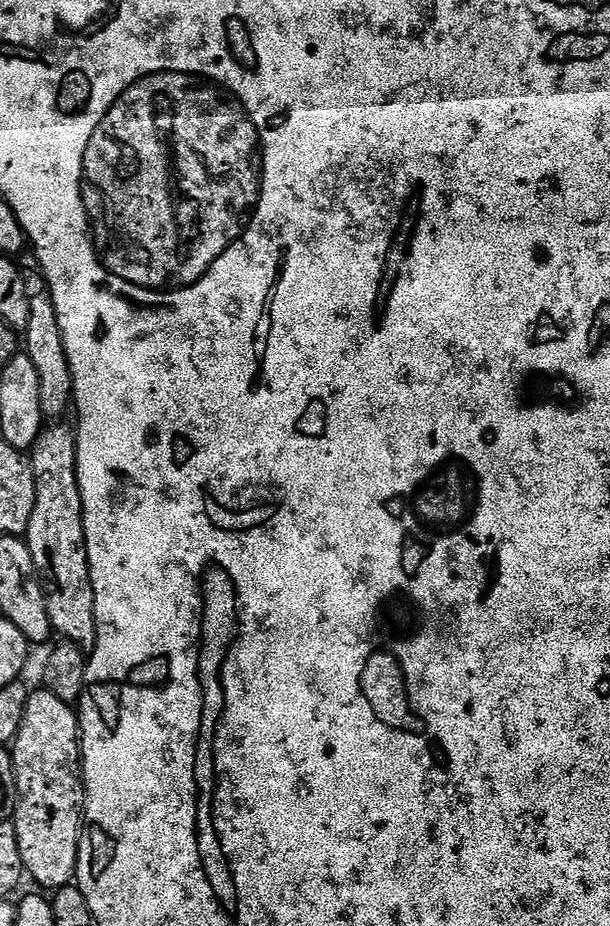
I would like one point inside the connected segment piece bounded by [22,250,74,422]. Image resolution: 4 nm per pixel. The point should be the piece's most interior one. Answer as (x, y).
(42, 341)

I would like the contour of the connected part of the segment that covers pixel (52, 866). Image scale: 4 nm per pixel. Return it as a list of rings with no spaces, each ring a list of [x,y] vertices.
[[[47,690],[39,691],[33,691],[29,695],[28,701],[26,702],[26,714],[22,718],[22,726],[18,730],[16,739],[10,745],[12,765],[16,771],[16,794],[18,797],[14,823],[18,830],[18,848],[22,850],[22,862],[24,863],[25,873],[31,879],[33,876],[42,887],[55,890],[73,883],[78,876],[76,863],[80,860],[80,828],[82,829],[82,821],[84,819],[84,778],[82,775],[82,757],[80,755],[80,721],[77,713],[74,711],[73,705],[62,702],[62,698],[58,698],[52,692]]]

